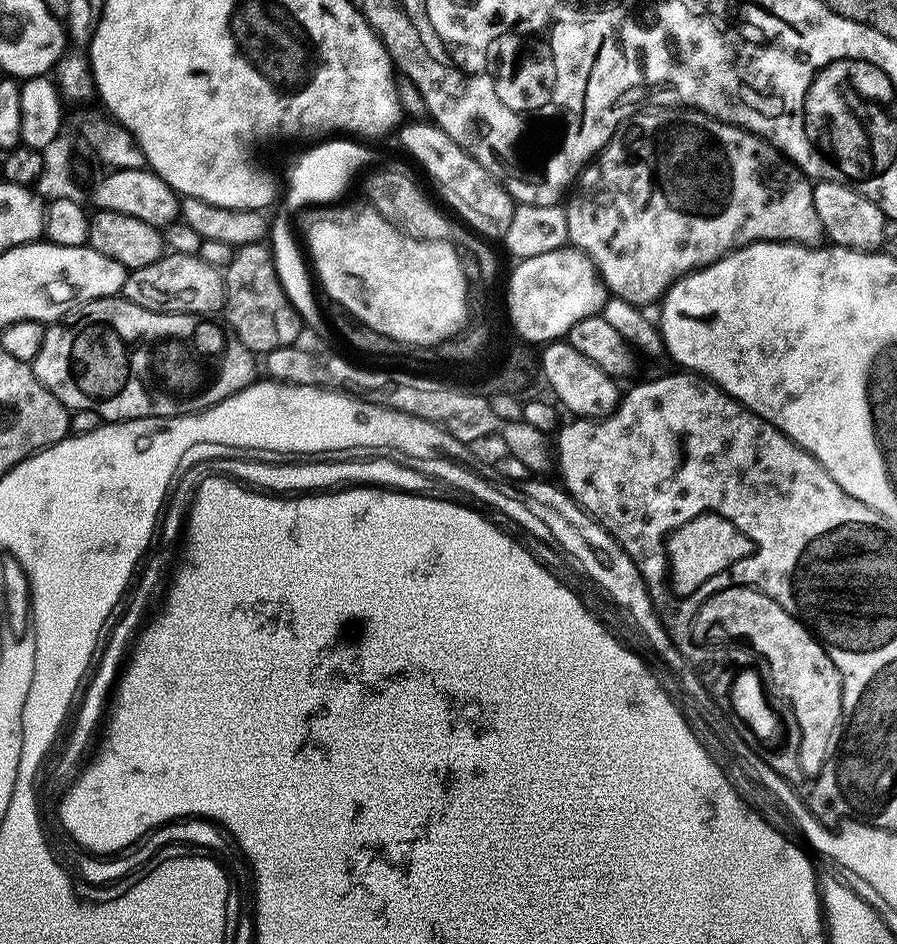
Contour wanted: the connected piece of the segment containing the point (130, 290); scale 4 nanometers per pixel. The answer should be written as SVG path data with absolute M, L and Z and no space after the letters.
M172 252L150 266L133 268L124 283L123 299L155 312L189 312L192 316L211 317L224 306L223 271L210 266L200 255Z

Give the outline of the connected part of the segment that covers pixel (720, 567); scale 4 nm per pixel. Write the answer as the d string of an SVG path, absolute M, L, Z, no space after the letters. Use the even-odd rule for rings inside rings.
M697 513L689 517L681 527L667 537L664 547L664 554L668 556L666 562L669 577L680 592L691 591L708 578L723 575L754 551L753 541L737 530L728 519L716 513Z

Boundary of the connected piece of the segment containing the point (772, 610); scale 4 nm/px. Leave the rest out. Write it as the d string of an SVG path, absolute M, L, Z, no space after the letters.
M742 592L742 612L712 612L712 604L714 604L714 600L710 602L710 606L706 606L704 608L704 614L702 614L702 620L714 620L714 618L728 618L728 628L732 630L732 632L736 632L736 634L746 634L746 636L750 636L750 640L756 644L758 652L766 654L766 656L770 656L770 660L776 660L776 662L772 662L772 670L768 674L769 681L771 685L777 690L777 693L791 706L794 710L796 722L799 724L800 730L800 740L798 742L796 751L798 750L798 756L800 758L800 766L804 773L812 776L812 778L817 777L824 768L824 762L828 755L830 755L830 751L832 745L830 746L830 742L834 740L835 734L840 726L840 716L841 716L841 672L838 670L836 666L834 666L834 662L830 660L830 656L825 653L823 647L821 647L820 643L810 631L805 627L804 624L801 623L800 620L796 620L788 611L783 610L782 606L778 606L773 599L770 599L768 595L765 596L756 596L756 594L750 594L750 592Z

